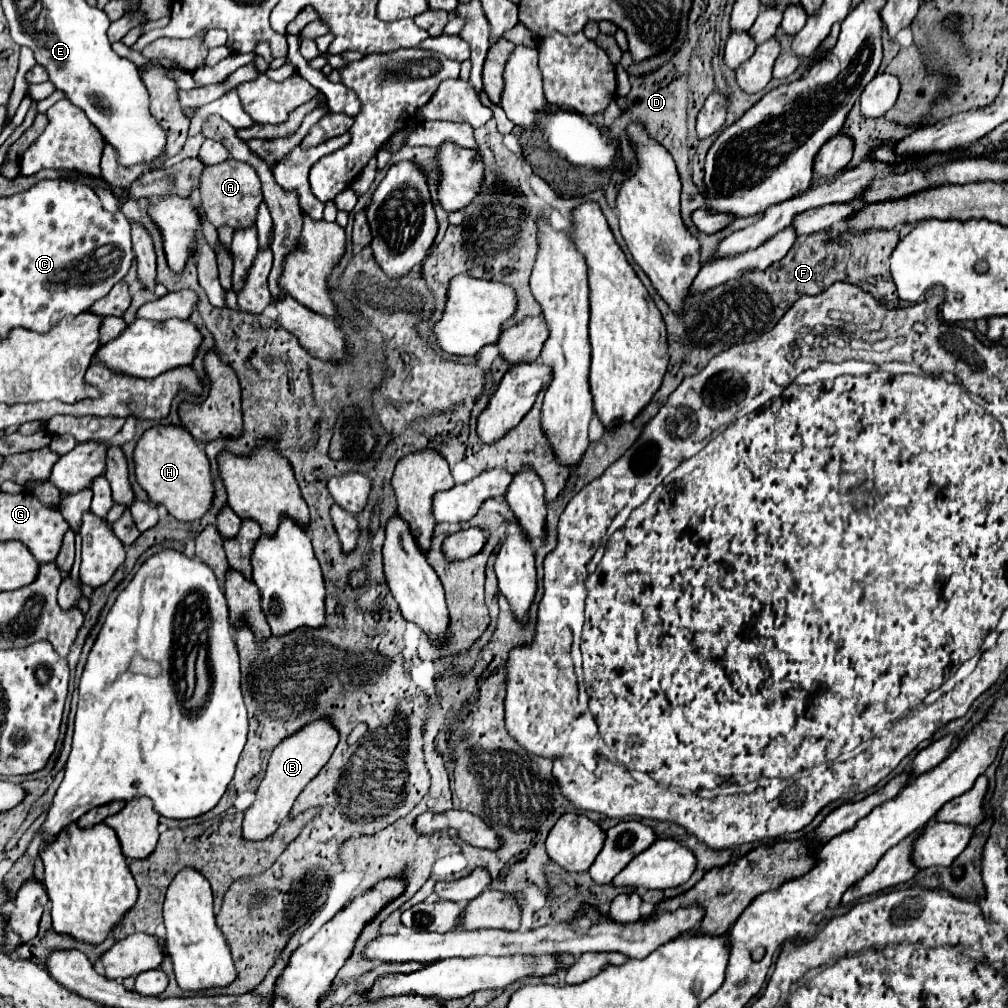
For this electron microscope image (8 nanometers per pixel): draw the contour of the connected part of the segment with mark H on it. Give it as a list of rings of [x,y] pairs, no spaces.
[[[154,426],[146,430],[134,450],[136,480],[156,506],[164,506],[180,522],[200,520],[214,500],[210,462],[200,444],[182,426]]]

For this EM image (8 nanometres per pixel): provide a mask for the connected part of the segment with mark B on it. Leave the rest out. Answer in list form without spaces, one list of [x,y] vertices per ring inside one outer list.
[[[322,718],[304,726],[300,732],[282,740],[276,746],[268,764],[268,770],[256,790],[256,802],[244,814],[242,836],[246,836],[246,840],[252,840],[252,842],[264,840],[278,830],[278,826],[288,818],[290,808],[296,802],[298,794],[322,770],[326,760],[332,756],[336,744],[338,744],[338,732],[332,728],[328,720]]]

